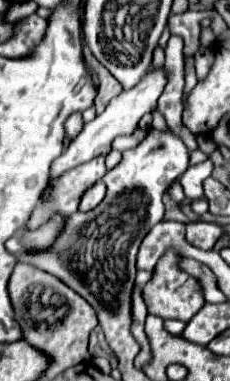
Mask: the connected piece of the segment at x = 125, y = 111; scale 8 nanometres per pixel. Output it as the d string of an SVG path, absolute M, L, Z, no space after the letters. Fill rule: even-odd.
M162 66L158 70L148 70L134 88L124 90L122 94L112 98L110 104L106 106L106 110L100 116L96 116L92 122L84 124L84 130L70 142L70 146L62 152L62 156L58 156L58 160L54 160L54 164L52 164L52 178L64 174L66 170L70 170L74 166L80 166L84 162L90 162L90 160L94 160L98 156L108 154L112 150L112 140L116 136L134 134L138 130L140 118L144 114L150 114L158 106L158 98L164 92L166 84L168 84L168 72Z

